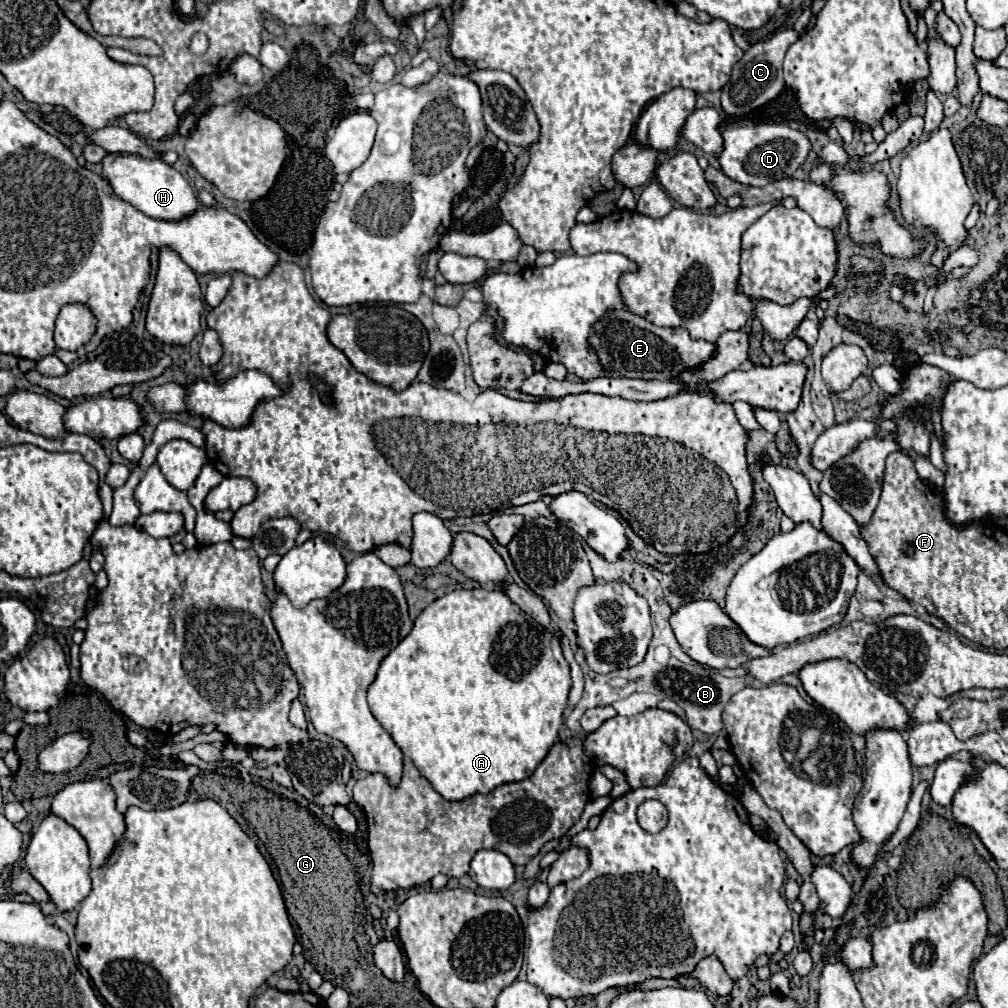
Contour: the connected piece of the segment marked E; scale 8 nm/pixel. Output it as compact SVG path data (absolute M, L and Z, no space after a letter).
M627 308L603 314L603 320L599 320L591 332L591 346L597 352L599 364L603 364L607 372L641 380L671 380L685 368L709 360L715 350L711 342L693 340L685 328L659 328Z

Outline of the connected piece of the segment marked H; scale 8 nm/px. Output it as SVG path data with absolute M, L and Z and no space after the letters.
M107 154L101 160L103 176L111 184L115 196L135 206L139 212L159 220L181 220L199 208L193 188L187 180L163 160L151 160L139 154Z

